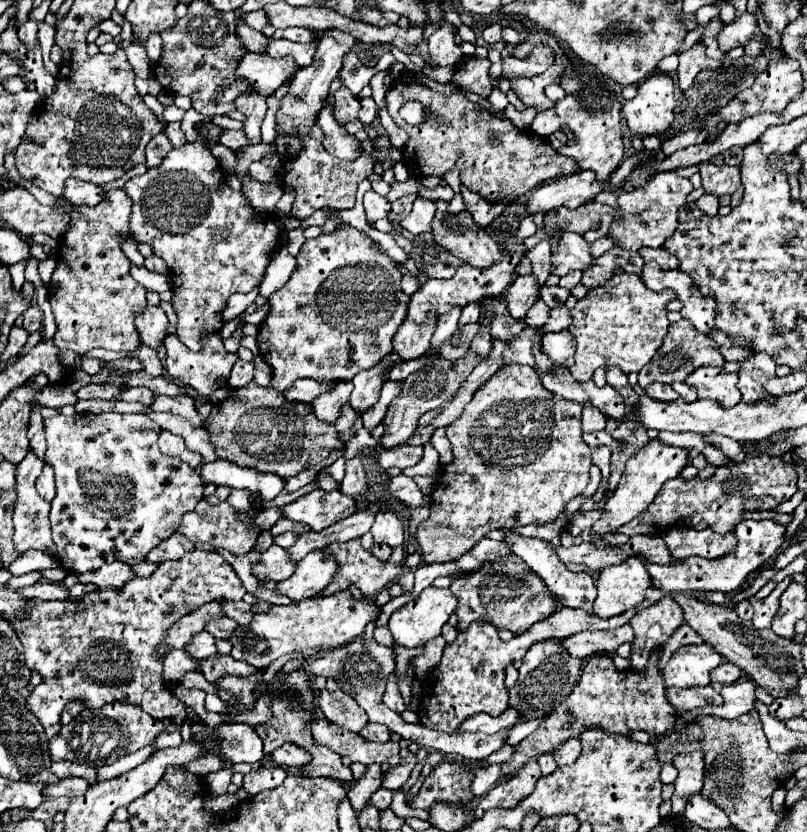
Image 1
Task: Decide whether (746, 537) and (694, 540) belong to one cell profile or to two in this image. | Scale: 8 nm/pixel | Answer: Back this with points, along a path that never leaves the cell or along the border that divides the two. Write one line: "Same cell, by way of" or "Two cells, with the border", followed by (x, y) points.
Two cells, with the border (680, 562), (690, 559), (692, 556), (716, 559), (726, 555), (729, 551), (732, 551), (732, 548), (736, 547), (734, 532)

